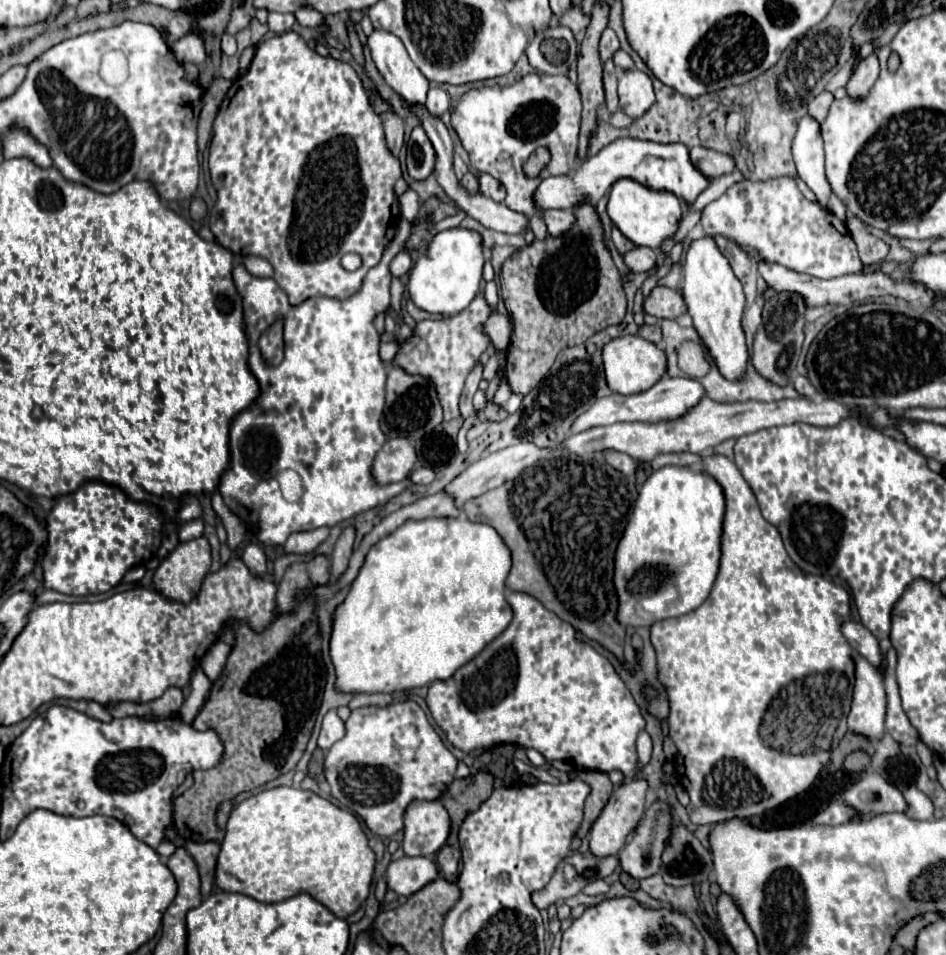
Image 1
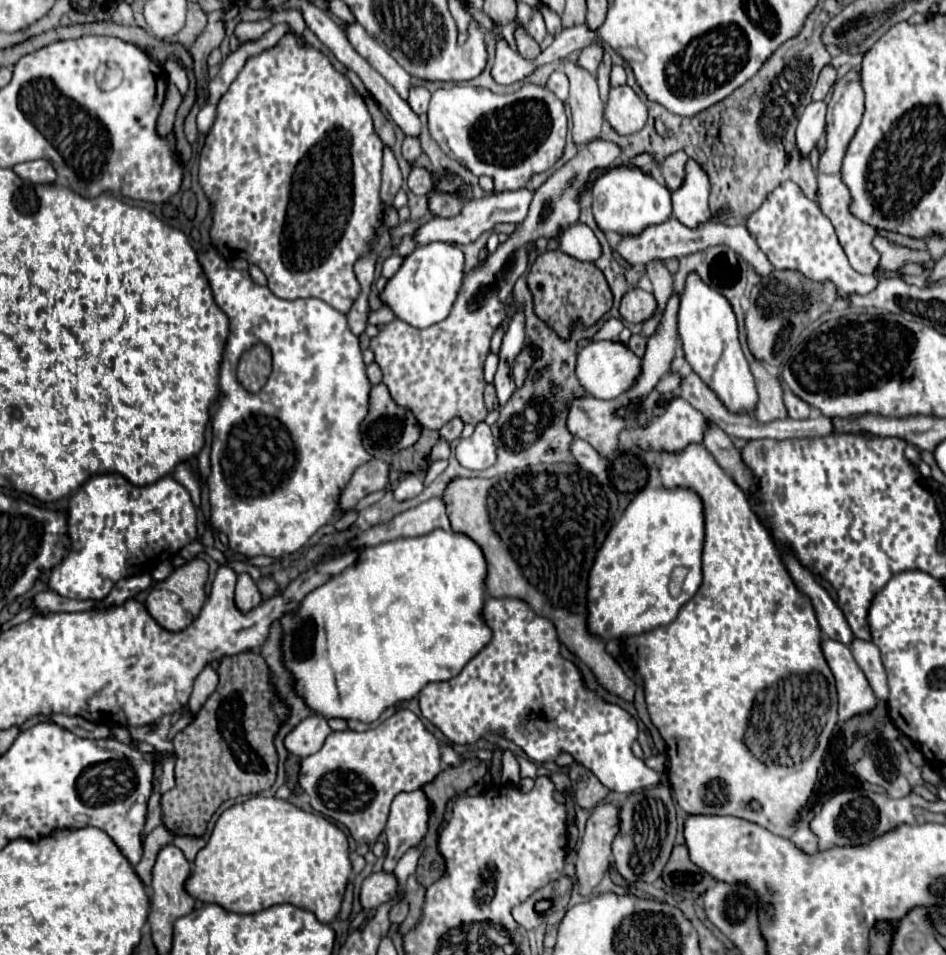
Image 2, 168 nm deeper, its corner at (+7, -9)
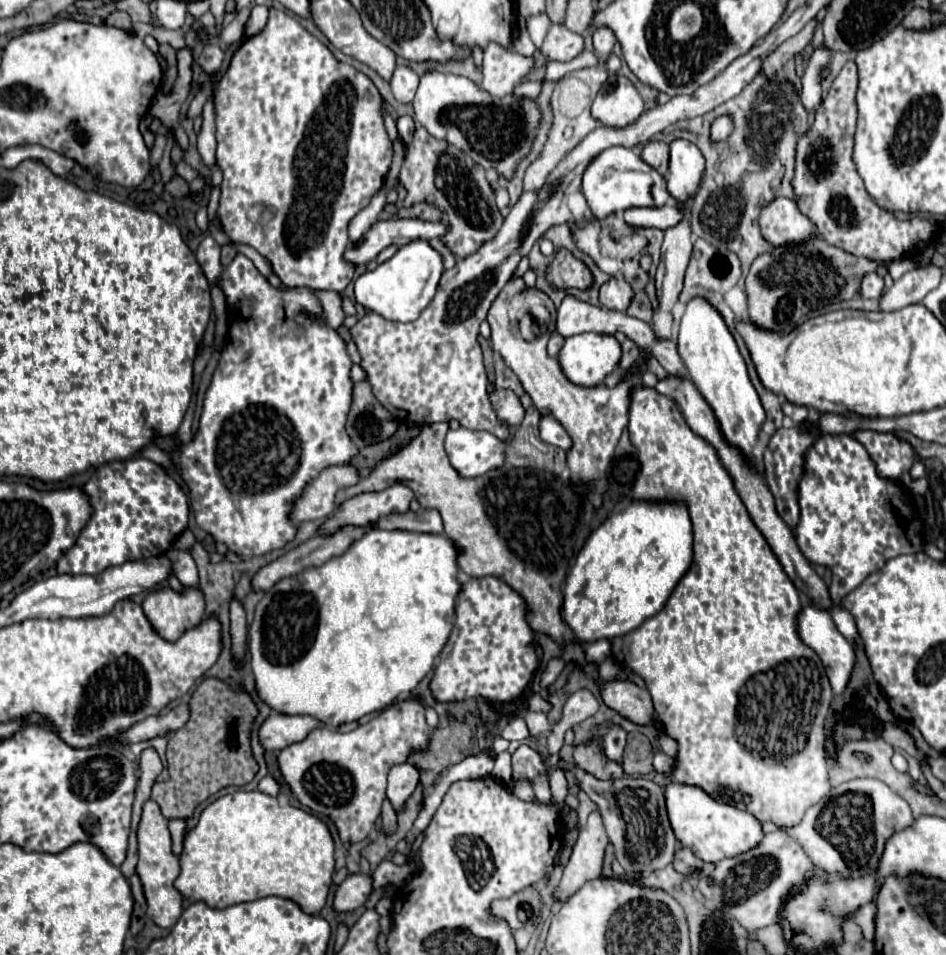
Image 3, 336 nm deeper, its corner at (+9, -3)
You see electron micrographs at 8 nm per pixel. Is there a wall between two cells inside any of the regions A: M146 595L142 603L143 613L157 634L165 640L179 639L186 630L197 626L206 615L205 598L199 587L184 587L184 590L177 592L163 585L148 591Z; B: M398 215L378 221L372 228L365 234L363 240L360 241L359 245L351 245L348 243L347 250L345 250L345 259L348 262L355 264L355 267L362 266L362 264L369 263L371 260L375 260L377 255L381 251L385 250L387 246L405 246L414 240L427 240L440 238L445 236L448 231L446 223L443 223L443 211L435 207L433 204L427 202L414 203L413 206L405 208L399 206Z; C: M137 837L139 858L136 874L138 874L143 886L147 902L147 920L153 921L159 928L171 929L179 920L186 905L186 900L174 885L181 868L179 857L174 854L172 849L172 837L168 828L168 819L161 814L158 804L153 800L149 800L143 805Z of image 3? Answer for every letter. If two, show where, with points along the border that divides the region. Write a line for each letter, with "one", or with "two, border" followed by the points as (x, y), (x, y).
A: one
B: two, border (397, 216), (409, 216), (427, 221), (441, 220)
C: one

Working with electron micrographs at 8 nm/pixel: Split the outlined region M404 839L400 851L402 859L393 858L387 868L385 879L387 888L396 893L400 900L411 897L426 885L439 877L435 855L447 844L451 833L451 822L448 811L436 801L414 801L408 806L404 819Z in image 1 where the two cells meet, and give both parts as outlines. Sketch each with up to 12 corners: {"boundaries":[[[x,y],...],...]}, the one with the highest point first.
{"boundaries":[[[414,801],[402,855],[433,857],[451,833],[448,811]],[[400,855],[387,868],[387,888],[400,900],[439,877],[435,858]]]}

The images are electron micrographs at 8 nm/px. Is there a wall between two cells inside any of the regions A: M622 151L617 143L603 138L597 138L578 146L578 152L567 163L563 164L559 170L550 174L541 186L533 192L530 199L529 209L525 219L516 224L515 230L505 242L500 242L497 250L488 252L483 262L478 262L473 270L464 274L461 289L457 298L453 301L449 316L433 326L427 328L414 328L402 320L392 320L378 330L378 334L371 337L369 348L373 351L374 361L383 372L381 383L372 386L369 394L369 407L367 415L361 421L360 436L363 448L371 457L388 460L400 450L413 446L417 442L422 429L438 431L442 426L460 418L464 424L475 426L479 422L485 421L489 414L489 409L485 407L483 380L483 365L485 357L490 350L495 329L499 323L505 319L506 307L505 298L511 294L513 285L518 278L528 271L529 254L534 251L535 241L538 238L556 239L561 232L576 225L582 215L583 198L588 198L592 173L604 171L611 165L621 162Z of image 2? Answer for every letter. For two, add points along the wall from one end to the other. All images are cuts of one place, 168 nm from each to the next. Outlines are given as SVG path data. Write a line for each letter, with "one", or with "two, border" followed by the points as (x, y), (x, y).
A: two, border (381, 383), (388, 390), (389, 396), (396, 403), (405, 407), (422, 428)

